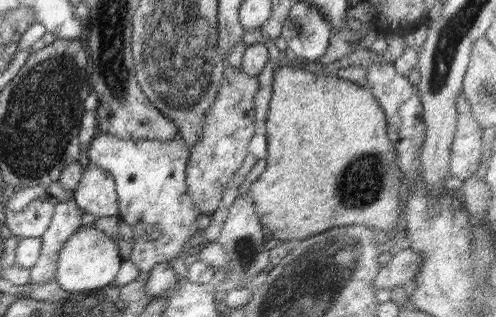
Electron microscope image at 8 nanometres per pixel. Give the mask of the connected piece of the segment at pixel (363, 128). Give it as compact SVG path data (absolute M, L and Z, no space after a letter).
M281 65L275 68L273 93L267 117L261 130L267 136L267 157L265 171L251 183L249 196L253 198L256 212L261 219L261 225L265 228L267 234L281 241L304 240L308 237L330 230L331 227L341 226L367 226L370 229L377 229L386 235L389 231L397 227L399 220L399 201L402 183L402 171L397 165L398 152L393 142L387 135L386 115L377 98L373 96L371 90L365 86L359 86L355 82L338 78L337 75L323 75L314 70L302 69L295 66Z

